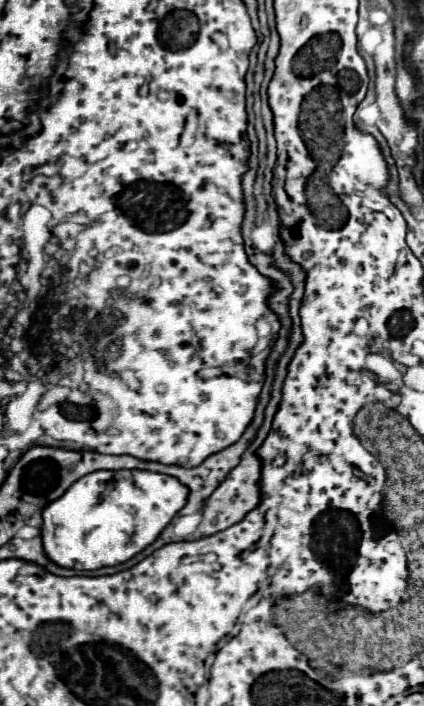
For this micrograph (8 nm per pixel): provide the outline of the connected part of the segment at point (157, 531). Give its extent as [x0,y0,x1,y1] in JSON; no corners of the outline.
[43,471,187,571]

